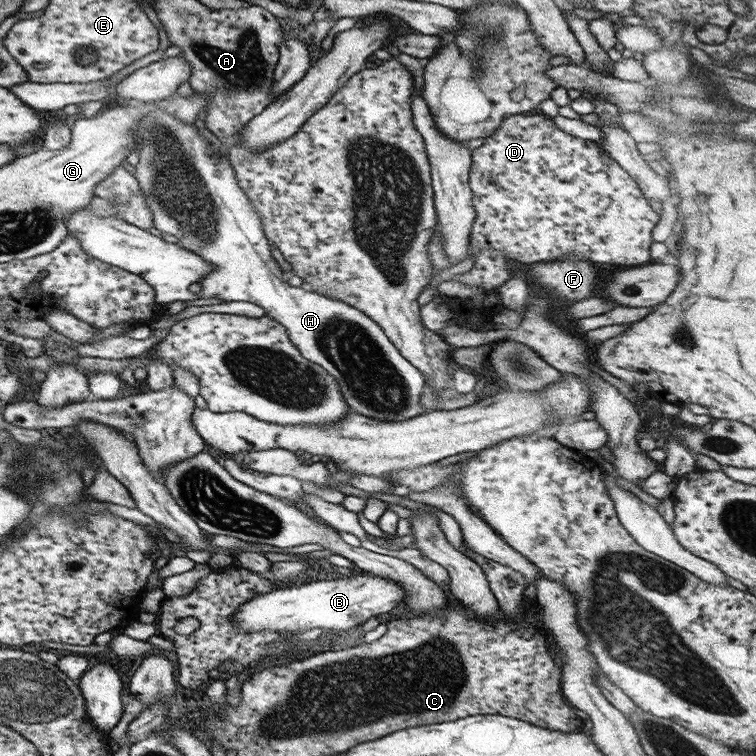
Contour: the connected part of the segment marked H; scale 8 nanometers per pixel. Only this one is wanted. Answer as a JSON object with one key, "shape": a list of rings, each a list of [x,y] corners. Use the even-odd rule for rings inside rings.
{"shape":[[[156,108],[140,118],[134,137],[138,162],[133,166],[133,176],[137,179],[146,205],[151,209],[153,227],[171,236],[179,248],[197,254],[211,266],[211,271],[196,283],[201,291],[191,297],[213,298],[222,302],[243,301],[261,307],[265,315],[285,327],[291,344],[305,360],[319,365],[327,375],[333,377],[333,381],[339,385],[343,402],[361,416],[383,422],[401,422],[427,411],[420,403],[425,387],[422,375],[399,354],[380,326],[343,302],[317,294],[304,286],[293,288],[286,284],[284,273],[271,257],[261,221],[246,194],[237,186],[232,166],[225,157],[212,151],[209,142],[197,134],[193,123],[185,124],[172,114]]]}

